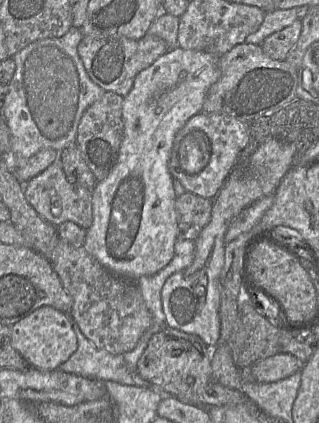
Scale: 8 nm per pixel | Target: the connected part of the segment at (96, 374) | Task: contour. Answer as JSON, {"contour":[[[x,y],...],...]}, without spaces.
{"contour":[[[72,321],[77,336],[78,348],[59,369],[63,372],[79,375],[101,382],[114,381],[123,385],[154,388],[137,371],[131,370],[123,355],[114,355],[98,349]]]}

